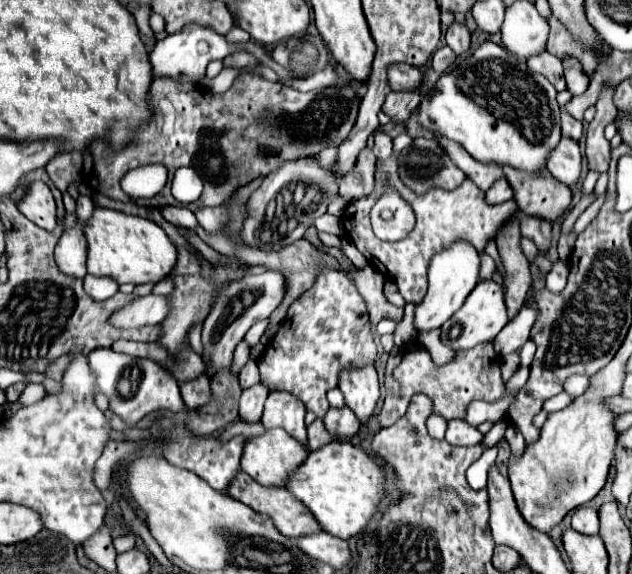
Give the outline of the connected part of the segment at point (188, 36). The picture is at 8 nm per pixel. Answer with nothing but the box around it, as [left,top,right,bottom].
[150,23,300,83]

